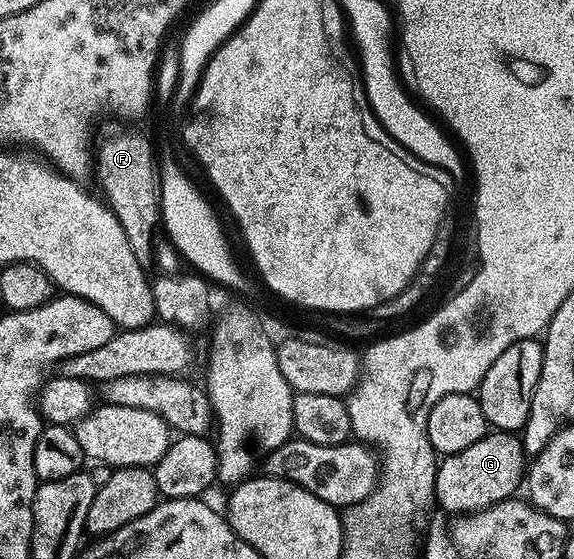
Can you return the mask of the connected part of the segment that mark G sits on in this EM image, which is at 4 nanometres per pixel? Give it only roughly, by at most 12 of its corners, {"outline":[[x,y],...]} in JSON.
{"outline":[[488,431],[443,456],[434,503],[479,512],[510,500],[525,480],[513,432]]}

